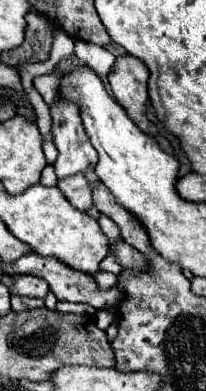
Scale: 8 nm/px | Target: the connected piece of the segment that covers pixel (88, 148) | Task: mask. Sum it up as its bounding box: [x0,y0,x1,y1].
[50,99,98,179]

